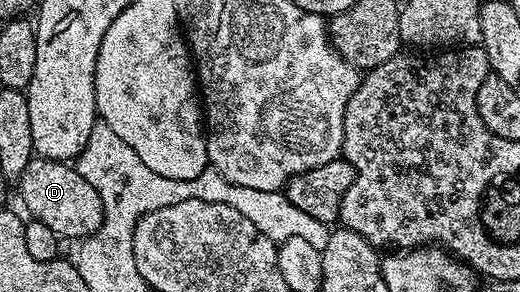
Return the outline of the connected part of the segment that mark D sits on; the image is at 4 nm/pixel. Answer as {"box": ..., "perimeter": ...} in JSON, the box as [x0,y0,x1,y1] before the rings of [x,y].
{"box":[16,159,105,241],"perimeter":[[[31,159],[28,169],[24,169],[16,187],[22,194],[22,203],[30,210],[30,219],[39,219],[52,229],[63,240],[76,239],[82,241],[87,236],[97,233],[105,219],[105,205],[100,199],[100,193],[80,177],[77,166],[56,159]]]}

